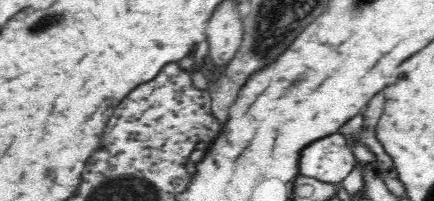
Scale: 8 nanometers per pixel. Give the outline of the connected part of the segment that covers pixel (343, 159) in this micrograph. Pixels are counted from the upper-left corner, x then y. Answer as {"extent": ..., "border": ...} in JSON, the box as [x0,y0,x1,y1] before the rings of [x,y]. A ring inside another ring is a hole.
{"extent":[300,132,356,183],"border":[[[341,132],[314,141],[301,153],[300,173],[325,183],[341,183],[353,169],[356,158]]]}

